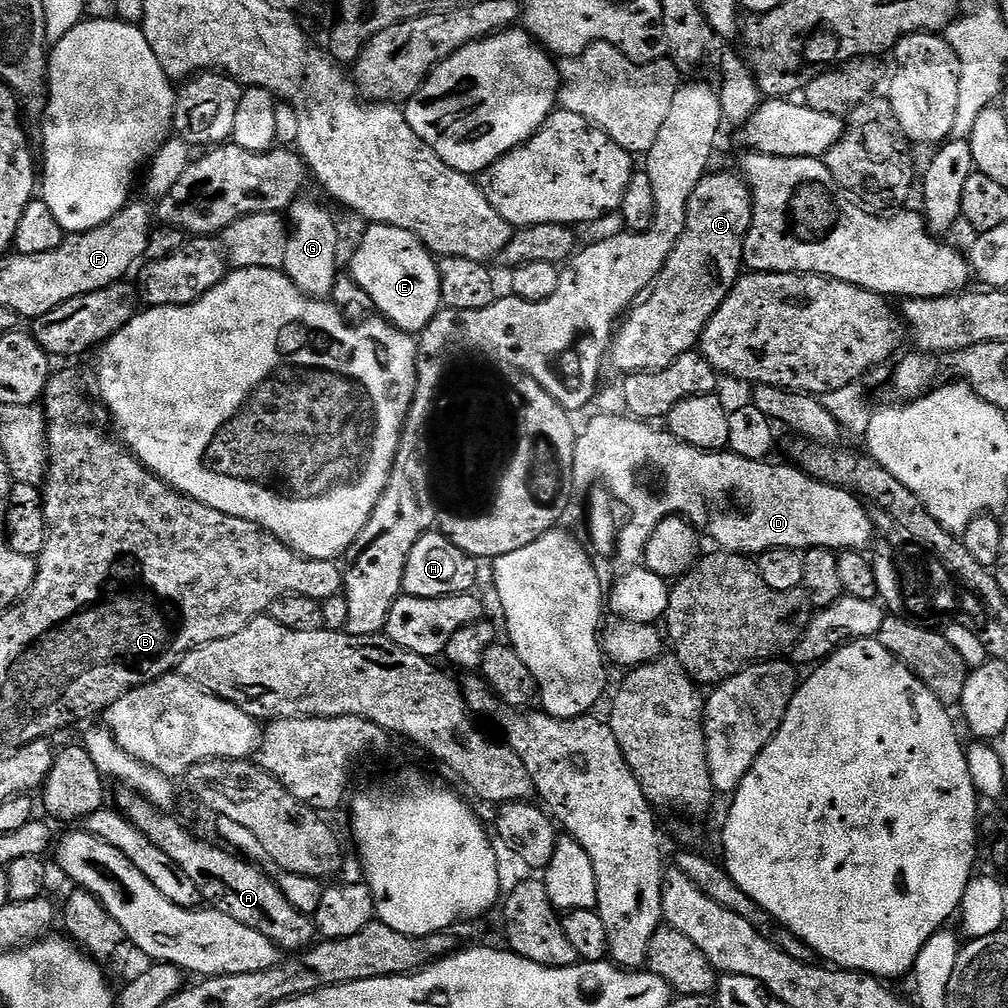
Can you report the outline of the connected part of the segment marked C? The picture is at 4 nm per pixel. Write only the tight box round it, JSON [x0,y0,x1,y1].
[607,171,752,374]

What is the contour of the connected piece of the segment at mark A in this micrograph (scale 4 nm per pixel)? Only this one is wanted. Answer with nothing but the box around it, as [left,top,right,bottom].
[115,790,317,954]

